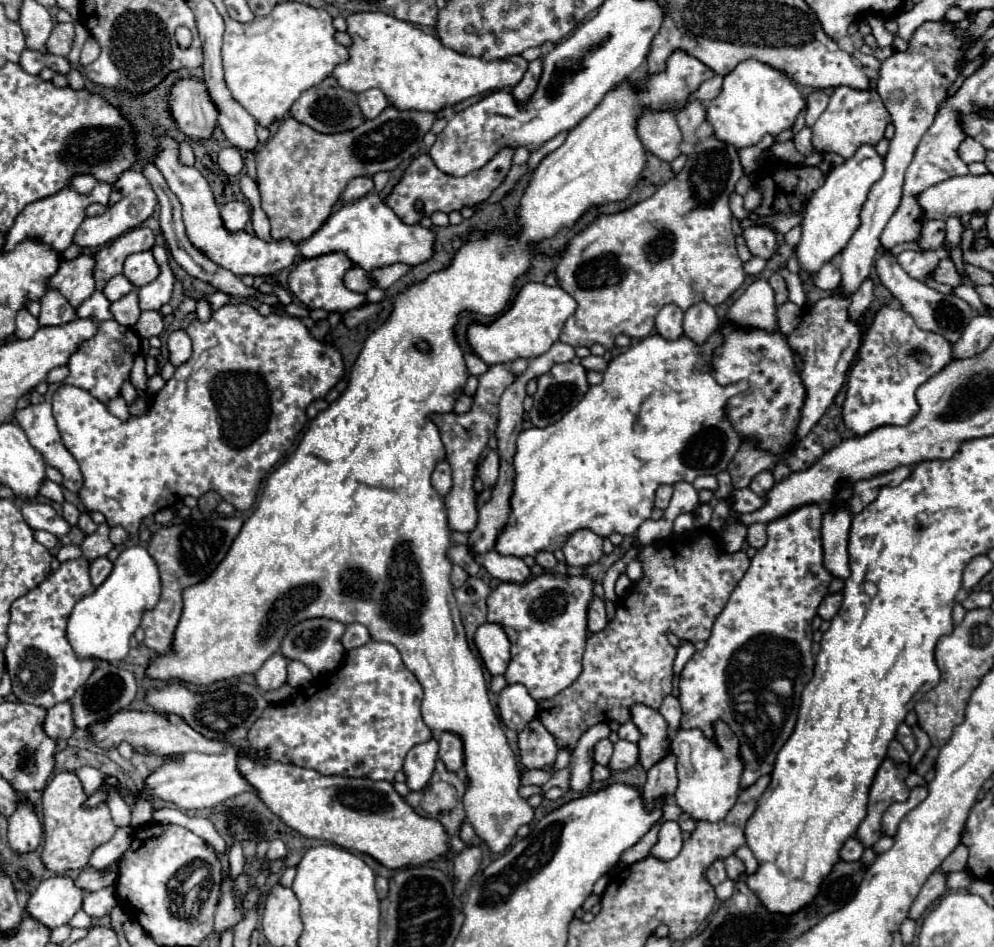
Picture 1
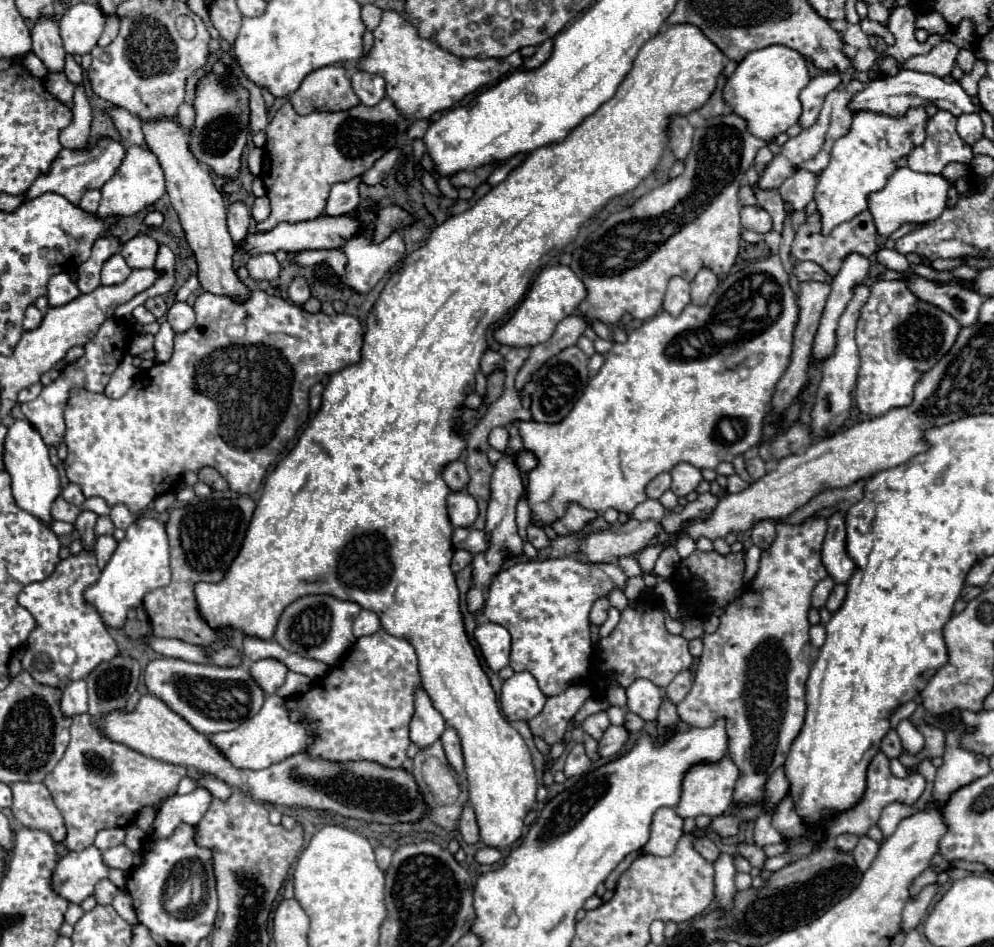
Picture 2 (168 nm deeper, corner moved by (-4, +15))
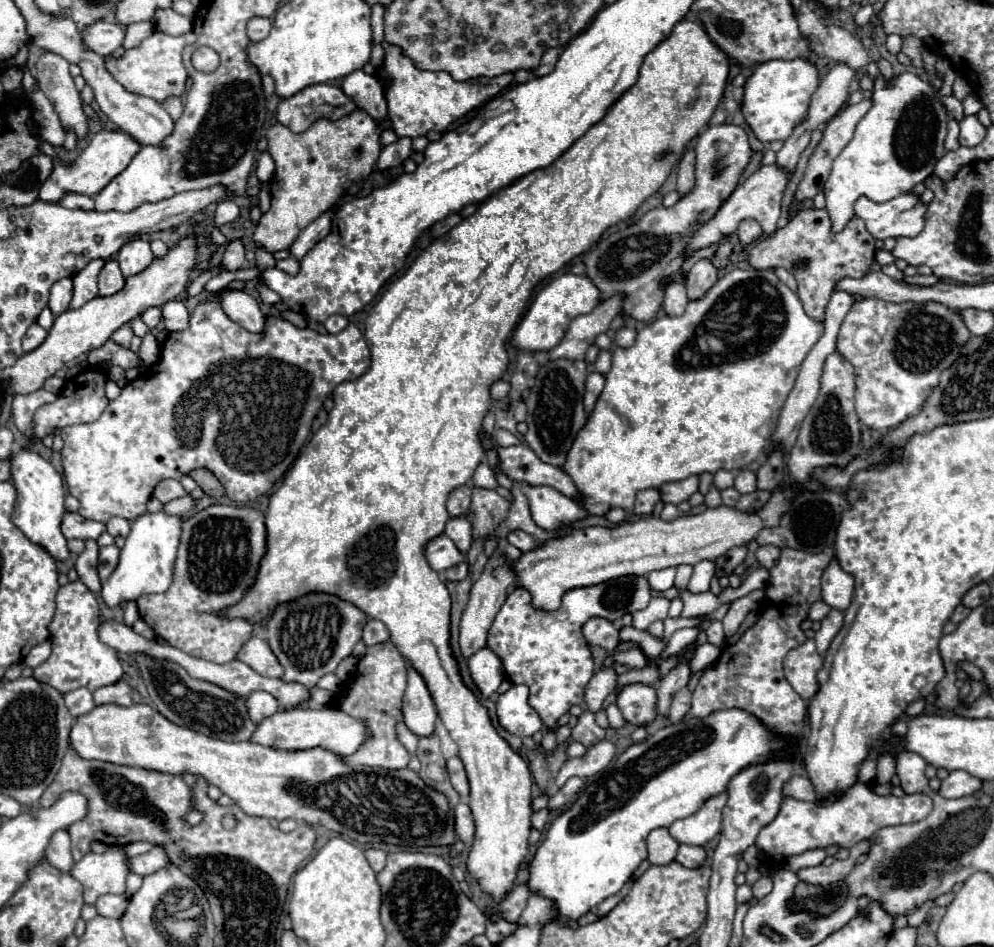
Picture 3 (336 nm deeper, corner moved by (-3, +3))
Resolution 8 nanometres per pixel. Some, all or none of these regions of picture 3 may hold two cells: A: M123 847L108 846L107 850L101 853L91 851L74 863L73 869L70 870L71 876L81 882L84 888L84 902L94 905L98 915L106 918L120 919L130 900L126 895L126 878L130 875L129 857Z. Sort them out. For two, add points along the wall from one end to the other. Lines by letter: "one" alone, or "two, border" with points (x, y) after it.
A: two, border (125, 894), (103, 894), (94, 905)

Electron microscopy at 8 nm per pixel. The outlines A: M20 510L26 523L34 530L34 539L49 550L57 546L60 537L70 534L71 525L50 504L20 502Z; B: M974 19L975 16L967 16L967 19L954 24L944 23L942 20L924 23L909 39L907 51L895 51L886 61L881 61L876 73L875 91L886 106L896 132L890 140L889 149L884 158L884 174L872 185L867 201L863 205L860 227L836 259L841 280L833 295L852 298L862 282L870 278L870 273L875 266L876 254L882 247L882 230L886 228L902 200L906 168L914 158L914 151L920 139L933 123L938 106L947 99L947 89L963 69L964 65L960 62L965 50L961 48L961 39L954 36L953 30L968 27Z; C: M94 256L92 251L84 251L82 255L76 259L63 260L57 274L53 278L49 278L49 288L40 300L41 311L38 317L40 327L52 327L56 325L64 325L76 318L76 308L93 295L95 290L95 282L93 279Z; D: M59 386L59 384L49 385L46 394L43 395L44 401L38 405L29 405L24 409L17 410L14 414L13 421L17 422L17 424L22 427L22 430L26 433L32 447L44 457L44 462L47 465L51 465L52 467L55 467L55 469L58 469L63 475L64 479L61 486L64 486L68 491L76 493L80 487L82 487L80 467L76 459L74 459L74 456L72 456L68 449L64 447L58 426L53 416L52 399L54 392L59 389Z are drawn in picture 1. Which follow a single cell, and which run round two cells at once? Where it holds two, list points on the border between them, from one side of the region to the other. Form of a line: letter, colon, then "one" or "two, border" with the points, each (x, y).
A: two, border (34, 530), (47, 530), (58, 538)
B: one
C: two, border (49, 288), (55, 288), (75, 310)
D: one

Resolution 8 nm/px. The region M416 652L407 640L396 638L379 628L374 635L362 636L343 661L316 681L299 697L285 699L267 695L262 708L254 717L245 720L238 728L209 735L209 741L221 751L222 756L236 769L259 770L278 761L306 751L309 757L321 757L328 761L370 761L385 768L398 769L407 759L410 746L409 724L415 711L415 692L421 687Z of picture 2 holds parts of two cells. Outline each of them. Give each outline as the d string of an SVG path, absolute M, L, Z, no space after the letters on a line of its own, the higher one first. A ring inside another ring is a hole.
M379 628L374 635L357 638L343 661L329 667L322 679L312 681L311 688L304 694L286 699L285 708L289 709L291 721L309 723L312 743L305 748L309 757L328 761L370 761L398 769L407 759L406 752L411 743L409 724L415 711L415 692L421 684L418 659L412 645Z
M267 695L262 708L254 717L245 720L238 728L229 731L216 732L209 735L209 741L221 751L222 756L230 761L236 769L259 770L268 768L278 761L305 751L312 743L312 734L307 721L291 721L289 709L285 708L286 699L280 696Z

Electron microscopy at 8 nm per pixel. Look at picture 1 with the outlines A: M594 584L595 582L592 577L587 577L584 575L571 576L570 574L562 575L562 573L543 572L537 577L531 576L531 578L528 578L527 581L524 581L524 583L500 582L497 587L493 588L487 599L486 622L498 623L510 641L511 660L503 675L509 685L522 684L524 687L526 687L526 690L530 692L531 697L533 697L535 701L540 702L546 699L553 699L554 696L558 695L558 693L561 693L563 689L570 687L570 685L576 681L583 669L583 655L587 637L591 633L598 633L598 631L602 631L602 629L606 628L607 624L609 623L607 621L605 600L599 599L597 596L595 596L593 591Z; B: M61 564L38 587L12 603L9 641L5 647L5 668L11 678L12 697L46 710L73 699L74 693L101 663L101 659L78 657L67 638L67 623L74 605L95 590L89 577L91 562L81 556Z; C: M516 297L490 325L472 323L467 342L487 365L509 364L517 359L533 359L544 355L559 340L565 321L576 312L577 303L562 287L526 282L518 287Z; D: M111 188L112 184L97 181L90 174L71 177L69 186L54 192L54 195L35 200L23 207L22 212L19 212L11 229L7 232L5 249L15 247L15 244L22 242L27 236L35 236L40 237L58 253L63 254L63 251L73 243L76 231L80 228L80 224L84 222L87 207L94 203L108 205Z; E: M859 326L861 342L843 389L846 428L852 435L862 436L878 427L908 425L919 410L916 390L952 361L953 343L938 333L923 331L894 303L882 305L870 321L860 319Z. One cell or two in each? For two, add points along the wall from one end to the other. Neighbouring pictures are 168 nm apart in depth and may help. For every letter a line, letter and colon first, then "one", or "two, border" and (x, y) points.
A: two, border (594, 595), (586, 611), (586, 626), (589, 633)
B: one
C: one
D: two, border (97, 181), (91, 191), (86, 193), (80, 193), (69, 187)
E: one

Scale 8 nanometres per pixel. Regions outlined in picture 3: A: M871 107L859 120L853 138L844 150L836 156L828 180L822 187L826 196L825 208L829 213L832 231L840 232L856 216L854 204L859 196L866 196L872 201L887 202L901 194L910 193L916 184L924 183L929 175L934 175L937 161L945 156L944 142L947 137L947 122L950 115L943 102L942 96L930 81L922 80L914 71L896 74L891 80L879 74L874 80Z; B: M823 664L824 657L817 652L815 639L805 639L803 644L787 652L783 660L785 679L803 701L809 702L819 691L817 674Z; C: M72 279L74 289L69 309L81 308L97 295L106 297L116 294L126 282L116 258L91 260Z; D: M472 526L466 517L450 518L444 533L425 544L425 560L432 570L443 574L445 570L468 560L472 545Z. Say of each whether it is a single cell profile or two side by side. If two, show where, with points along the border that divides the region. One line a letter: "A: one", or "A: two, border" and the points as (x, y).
A: one
B: one
C: two, border (105, 261), (97, 274), (98, 294)
D: two, border (443, 533), (454, 545), (467, 556)

